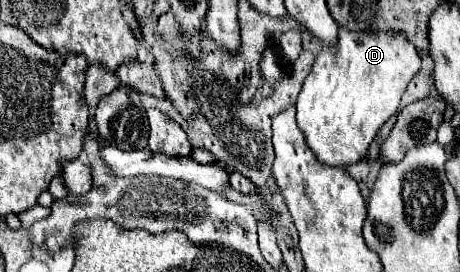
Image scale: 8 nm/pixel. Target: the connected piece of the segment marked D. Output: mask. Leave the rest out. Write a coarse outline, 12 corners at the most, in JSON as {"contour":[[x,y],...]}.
{"contour":[[341,27],[297,97],[329,167],[365,159],[419,69],[403,35]]}

